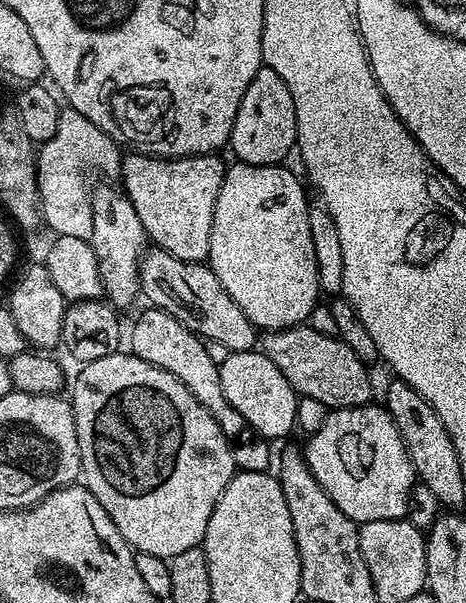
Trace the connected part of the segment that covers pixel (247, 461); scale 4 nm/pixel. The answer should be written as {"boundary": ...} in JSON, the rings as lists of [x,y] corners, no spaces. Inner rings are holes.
{"boundary":[[[144,307],[144,312],[135,320],[135,325],[131,328],[131,345],[129,351],[132,356],[141,358],[177,378],[213,414],[217,426],[233,441],[231,453],[235,459],[236,469],[244,472],[266,472],[272,467],[273,452],[271,456],[272,445],[263,437],[252,432],[248,428],[245,418],[229,406],[225,398],[225,390],[221,390],[221,374],[219,373],[219,364],[209,358],[209,353],[205,351],[203,340],[189,331],[173,314],[169,314],[160,308]],[[271,464],[271,465],[270,465]]]}

